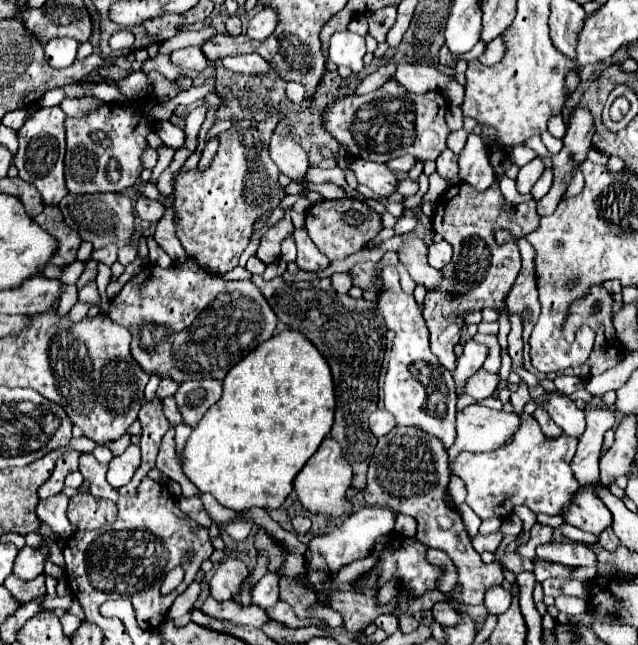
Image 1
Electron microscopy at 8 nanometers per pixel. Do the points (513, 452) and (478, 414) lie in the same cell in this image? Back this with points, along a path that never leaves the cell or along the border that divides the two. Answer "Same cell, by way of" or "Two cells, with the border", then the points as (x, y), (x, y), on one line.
Two cells, with the border (450, 463), (451, 461), (456, 459), (456, 457), (460, 453), (463, 452), (494, 452), (498, 449), (501, 449), (505, 445)

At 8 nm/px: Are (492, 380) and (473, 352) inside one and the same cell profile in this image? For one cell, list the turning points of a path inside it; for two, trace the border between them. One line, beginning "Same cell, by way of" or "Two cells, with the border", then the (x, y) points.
Two cells, with the border (465, 394), (464, 387), (466, 383), (469, 382), (469, 380), (481, 368), (483, 368)

